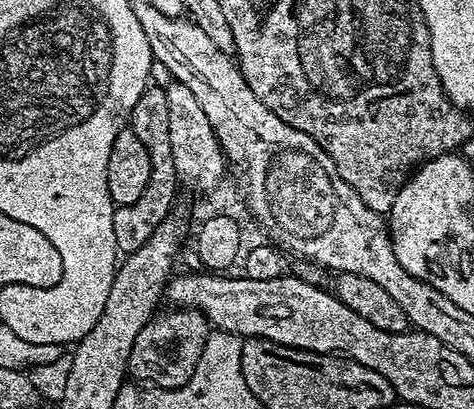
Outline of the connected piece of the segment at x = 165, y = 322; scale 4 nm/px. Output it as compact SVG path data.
M173 307L170 310L170 313L158 312L135 335L135 347L131 347L129 356L129 373L137 376L138 382L146 381L149 384L146 386L157 389L178 389L188 383L211 332L209 321L197 309Z

